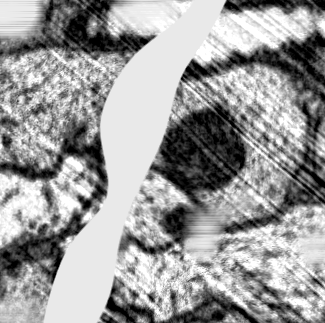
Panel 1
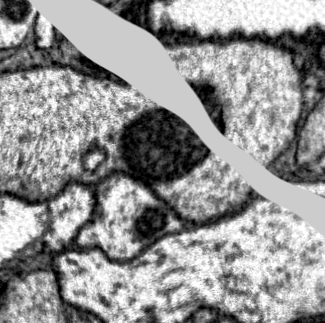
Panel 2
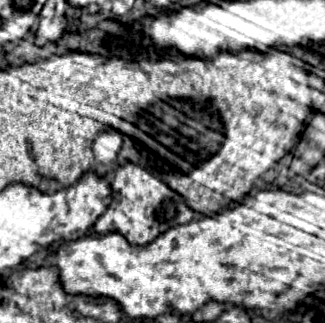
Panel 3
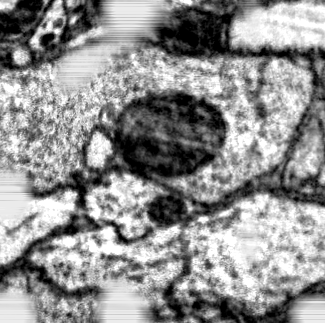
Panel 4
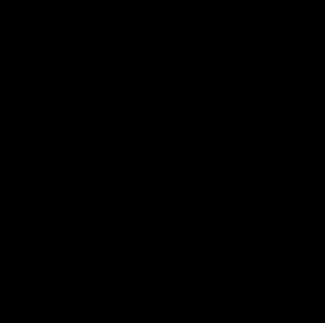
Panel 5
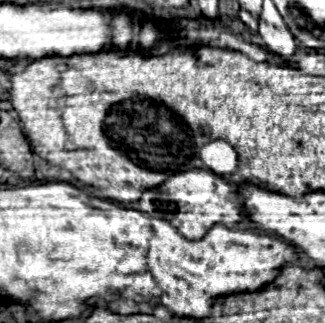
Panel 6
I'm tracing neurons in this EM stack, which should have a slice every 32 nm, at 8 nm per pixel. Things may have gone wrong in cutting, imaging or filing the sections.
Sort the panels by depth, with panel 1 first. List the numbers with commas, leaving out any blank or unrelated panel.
1, 2, 3, 6, 4

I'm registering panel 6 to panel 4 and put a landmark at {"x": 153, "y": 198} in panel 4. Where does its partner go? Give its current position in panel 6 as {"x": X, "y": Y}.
{"x": 174, "y": 194}

